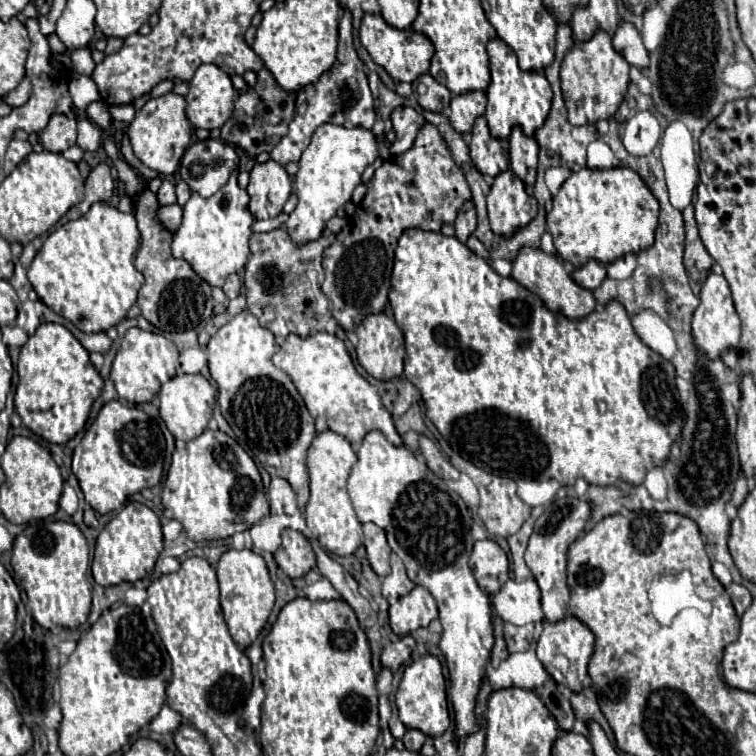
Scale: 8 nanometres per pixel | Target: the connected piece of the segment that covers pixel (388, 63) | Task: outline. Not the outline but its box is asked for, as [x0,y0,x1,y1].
[360,15,434,83]

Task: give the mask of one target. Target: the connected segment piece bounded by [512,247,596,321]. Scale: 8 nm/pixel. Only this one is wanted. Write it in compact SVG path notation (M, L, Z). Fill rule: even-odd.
M520 249L518 257L514 259L514 279L530 289L532 293L538 293L538 297L542 297L544 305L554 311L554 313L562 313L564 317L570 317L570 321L580 321L582 317L590 315L596 309L596 299L592 295L592 291L582 289L580 285L576 285L572 281L572 277L566 273L562 261L558 257L546 255L542 249Z

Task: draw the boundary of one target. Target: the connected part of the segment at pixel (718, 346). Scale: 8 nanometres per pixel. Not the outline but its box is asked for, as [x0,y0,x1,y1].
[692,269,740,359]

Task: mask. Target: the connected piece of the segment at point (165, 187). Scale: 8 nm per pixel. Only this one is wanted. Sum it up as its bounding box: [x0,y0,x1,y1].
[156,179,176,205]

